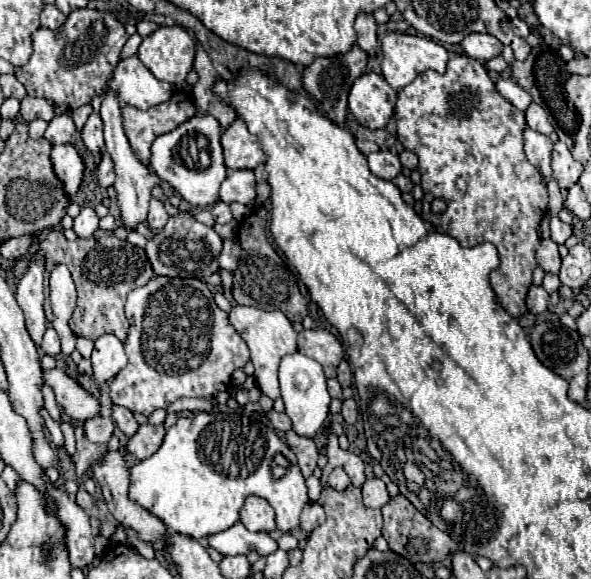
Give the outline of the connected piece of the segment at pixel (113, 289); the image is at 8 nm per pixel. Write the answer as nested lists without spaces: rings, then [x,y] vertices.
[[[50,230],[40,240],[38,254],[44,256],[44,276],[46,276],[46,282],[48,282],[48,276],[52,272],[52,268],[58,266],[58,264],[68,266],[68,270],[72,274],[72,280],[74,280],[76,290],[78,290],[78,308],[74,310],[72,320],[70,320],[70,328],[74,330],[74,334],[82,336],[82,338],[88,338],[88,340],[96,340],[98,336],[110,332],[110,334],[116,334],[124,342],[126,340],[126,332],[128,332],[128,320],[124,316],[126,296],[134,288],[144,286],[150,278],[154,278],[154,272],[152,272],[152,266],[148,262],[146,252],[142,248],[132,246],[126,240],[118,240],[114,236],[114,232],[108,232],[108,230],[96,230],[94,236],[90,236],[90,238],[76,238],[74,242],[66,240],[60,230]]]

